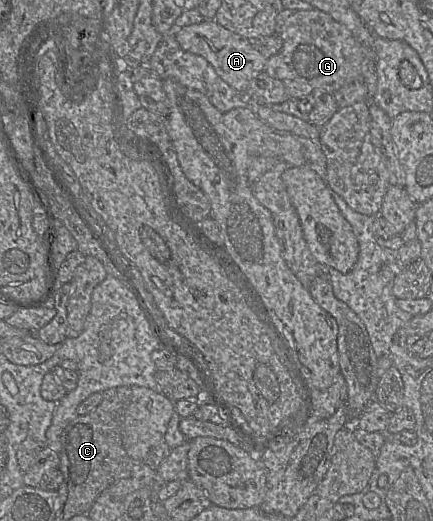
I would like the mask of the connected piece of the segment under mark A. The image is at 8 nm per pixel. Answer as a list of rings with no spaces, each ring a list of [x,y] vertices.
[[[215,20],[174,29],[172,33],[183,50],[205,58],[217,75],[238,92],[246,93],[253,78],[265,69],[267,59],[252,46],[249,39],[224,28]]]

